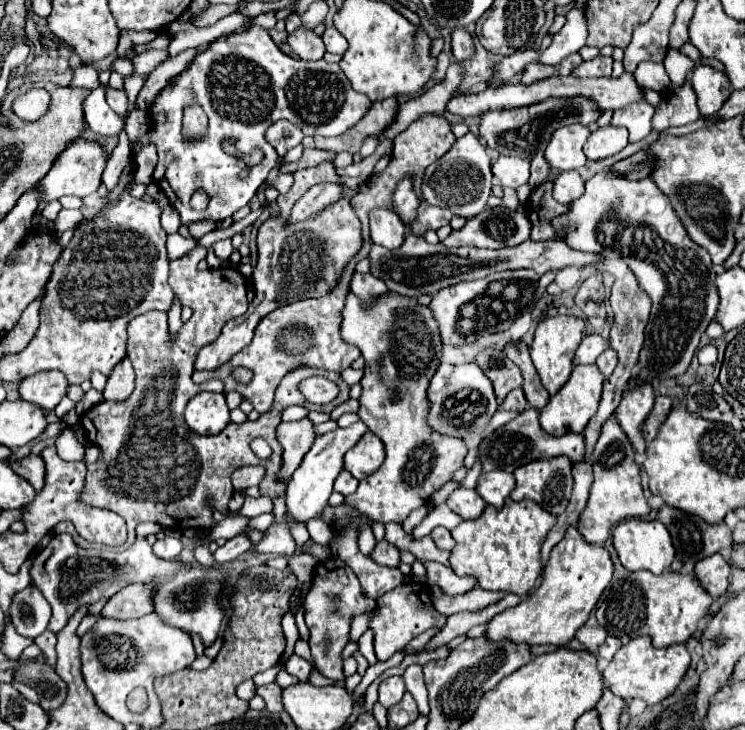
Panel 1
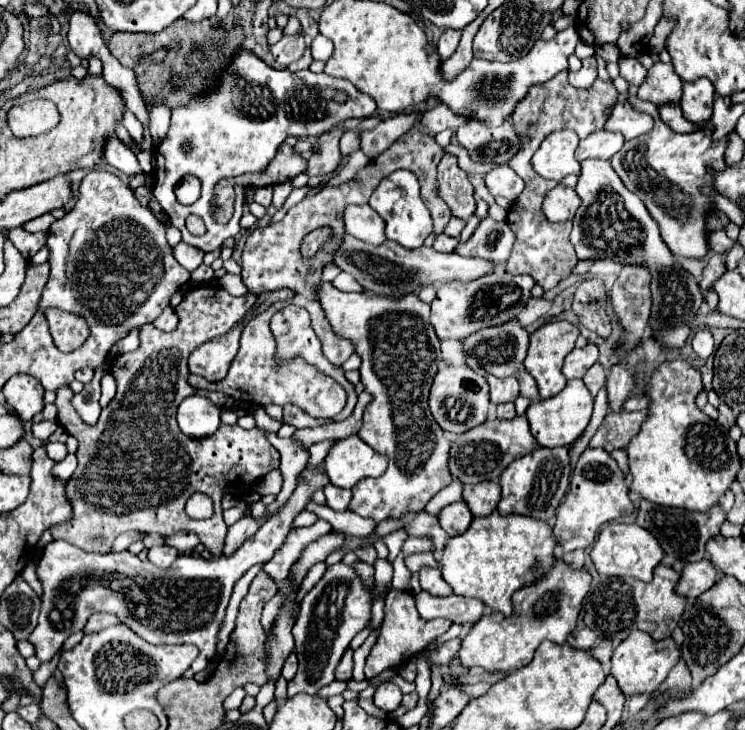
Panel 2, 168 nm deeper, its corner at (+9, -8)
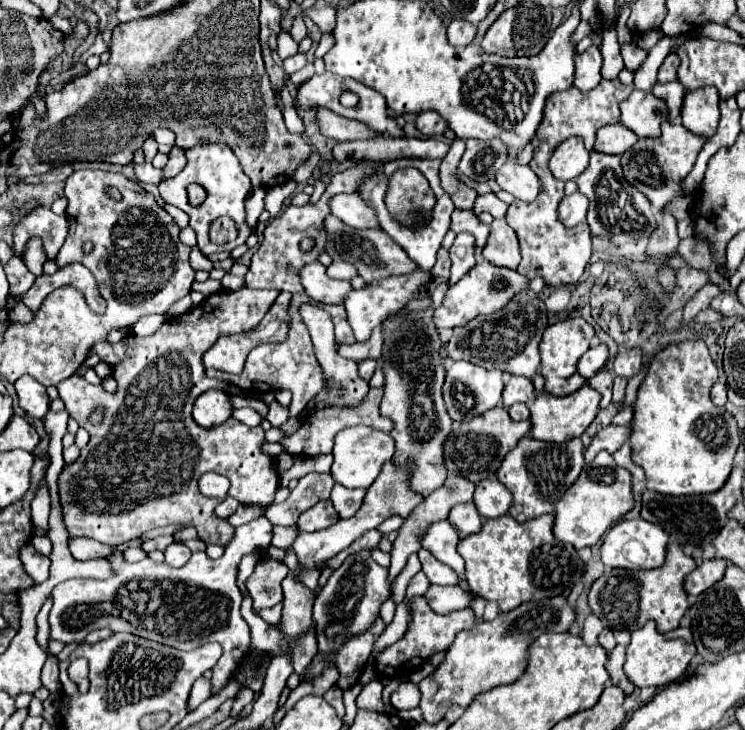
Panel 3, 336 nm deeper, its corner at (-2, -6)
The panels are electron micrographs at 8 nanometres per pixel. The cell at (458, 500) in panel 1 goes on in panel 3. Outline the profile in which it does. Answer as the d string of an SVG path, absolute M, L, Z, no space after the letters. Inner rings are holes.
M463 503L463 505L455 505L449 513L449 523L453 525L453 529L459 533L459 537L467 537L471 533L477 533L481 529L481 515L477 513L477 507L473 503Z

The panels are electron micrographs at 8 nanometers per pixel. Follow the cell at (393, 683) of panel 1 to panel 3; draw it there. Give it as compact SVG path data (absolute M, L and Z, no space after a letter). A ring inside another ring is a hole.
M403 681L397 691L391 695L391 705L395 709L413 709L419 705L419 699L421 699L421 691L415 683L411 681Z

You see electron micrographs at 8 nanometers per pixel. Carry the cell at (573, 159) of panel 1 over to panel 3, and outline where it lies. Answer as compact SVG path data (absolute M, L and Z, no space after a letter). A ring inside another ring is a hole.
M571 137L559 143L559 147L553 151L549 169L557 179L569 181L579 177L587 169L587 163L589 163L589 151L585 149L583 139Z

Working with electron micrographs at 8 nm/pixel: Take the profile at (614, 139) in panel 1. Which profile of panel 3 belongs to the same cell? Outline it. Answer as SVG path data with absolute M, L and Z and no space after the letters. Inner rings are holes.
M605 125L597 131L597 141L595 141L595 151L607 153L607 155L621 155L625 153L639 137L627 129L625 125Z

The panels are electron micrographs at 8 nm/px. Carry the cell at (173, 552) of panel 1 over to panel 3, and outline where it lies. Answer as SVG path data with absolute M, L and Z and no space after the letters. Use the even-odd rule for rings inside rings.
M171 543L165 549L165 563L169 563L171 567L183 567L191 557L191 551L185 543Z

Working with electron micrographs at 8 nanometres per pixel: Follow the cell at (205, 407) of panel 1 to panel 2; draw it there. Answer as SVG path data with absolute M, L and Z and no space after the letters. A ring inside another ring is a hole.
M192 395L178 407L178 425L188 437L206 437L220 427L222 407L216 407L204 395Z

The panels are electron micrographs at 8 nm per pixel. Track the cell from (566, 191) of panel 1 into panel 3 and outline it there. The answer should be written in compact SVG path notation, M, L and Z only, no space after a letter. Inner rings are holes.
M573 193L573 195L565 195L565 199L559 203L559 219L567 225L567 227L575 227L577 223L585 221L585 213L589 207L589 199L583 193Z

